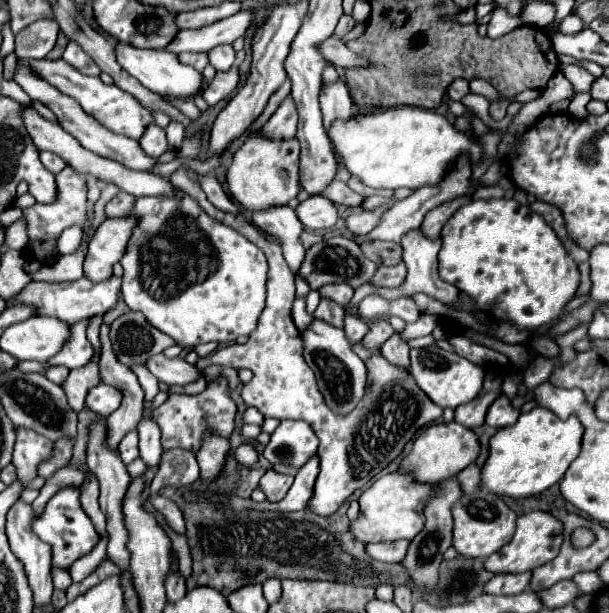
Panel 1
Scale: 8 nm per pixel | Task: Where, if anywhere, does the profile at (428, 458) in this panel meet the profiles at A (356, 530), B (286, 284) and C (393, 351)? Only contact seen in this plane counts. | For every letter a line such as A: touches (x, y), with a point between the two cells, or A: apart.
A: touches (414, 479)
B: touches (432, 422)
C: apart

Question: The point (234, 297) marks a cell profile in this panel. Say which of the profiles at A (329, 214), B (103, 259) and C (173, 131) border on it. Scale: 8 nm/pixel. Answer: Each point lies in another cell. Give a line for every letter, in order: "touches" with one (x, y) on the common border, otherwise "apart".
A: apart
B: touches (130, 237)
C: apart

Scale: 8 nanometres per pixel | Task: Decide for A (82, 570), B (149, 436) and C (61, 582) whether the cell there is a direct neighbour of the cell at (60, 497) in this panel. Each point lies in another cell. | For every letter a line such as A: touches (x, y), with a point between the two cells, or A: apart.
A: touches (85, 554)
B: apart
C: touches (61, 568)

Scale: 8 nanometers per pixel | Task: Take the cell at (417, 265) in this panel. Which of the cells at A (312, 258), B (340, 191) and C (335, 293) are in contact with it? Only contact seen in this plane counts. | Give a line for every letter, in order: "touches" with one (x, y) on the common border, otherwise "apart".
A: touches (362, 285)
B: apart
C: touches (351, 298)

